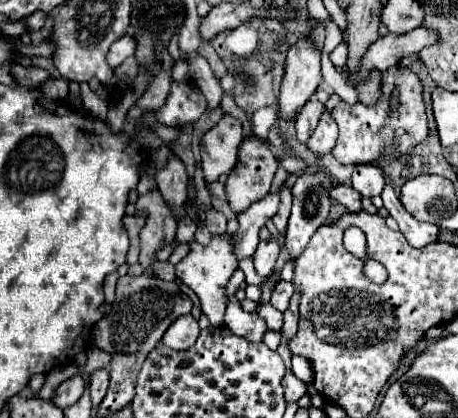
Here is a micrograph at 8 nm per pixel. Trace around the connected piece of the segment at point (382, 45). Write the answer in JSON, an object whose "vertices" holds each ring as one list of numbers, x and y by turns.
{"vertices":[[417,27,407,35,387,33,385,37,379,37,375,43,369,45,367,53,363,55,363,61,359,63,359,73,347,71,349,85,355,87,355,81,363,81,363,77,367,77,371,69,387,71,389,67,397,65,403,57,409,57,411,53,419,53,423,47,433,45,435,41,437,35,423,27]]}

